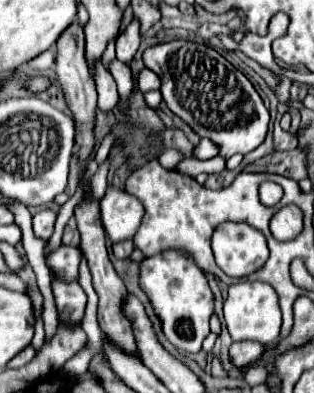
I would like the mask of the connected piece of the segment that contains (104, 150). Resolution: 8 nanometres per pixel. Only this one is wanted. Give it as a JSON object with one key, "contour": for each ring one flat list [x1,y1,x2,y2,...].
{"contour":[[112,133,107,134,103,138,101,145,98,149,98,155,96,155,98,165,101,165,106,160,112,149,113,143,114,143,114,136]]}

